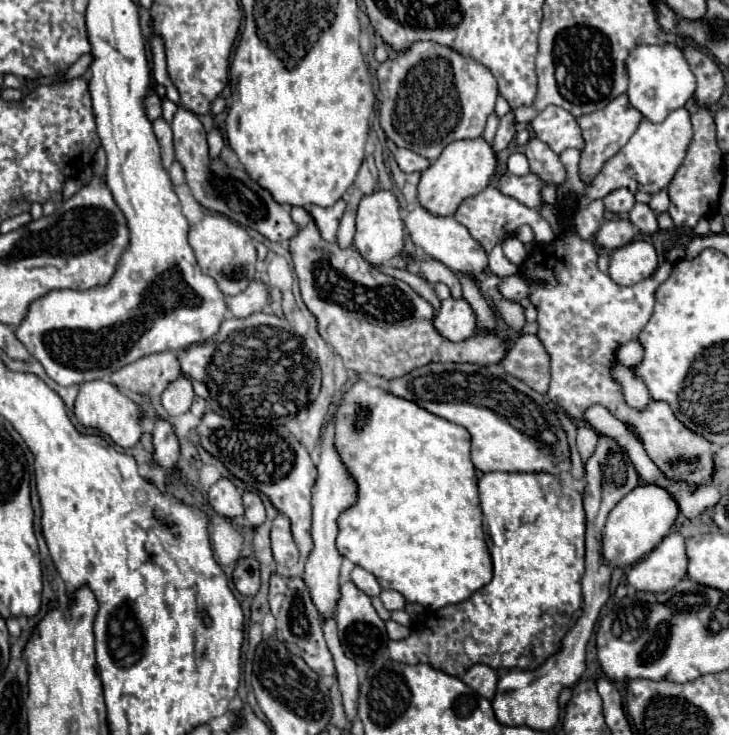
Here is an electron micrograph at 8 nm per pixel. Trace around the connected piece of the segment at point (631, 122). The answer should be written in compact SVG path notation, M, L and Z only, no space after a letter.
M625 93L619 95L617 99L613 99L607 107L603 107L603 109L599 109L595 113L589 113L589 115L583 115L583 117L577 119L579 125L581 125L583 137L585 137L585 149L581 151L581 163L579 163L581 179L583 181L585 179L593 179L601 171L603 163L607 159L611 159L631 139L631 135L639 127L641 119L643 119L643 115L635 107L631 107L631 103L629 103L629 99L627 99Z

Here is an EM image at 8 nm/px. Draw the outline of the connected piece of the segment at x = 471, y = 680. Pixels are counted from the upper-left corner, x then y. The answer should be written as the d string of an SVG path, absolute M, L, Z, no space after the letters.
M473 665L473 667L469 667L469 671L461 677L461 681L463 681L467 687L471 687L473 691L477 691L481 697L485 697L485 699L491 701L493 695L495 695L499 677L497 677L497 673L495 673L491 667L487 667L487 665Z

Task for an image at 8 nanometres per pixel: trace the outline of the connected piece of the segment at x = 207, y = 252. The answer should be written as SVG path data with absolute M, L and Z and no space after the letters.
M219 213L205 215L199 223L195 223L189 229L189 245L195 251L201 271L217 281L223 295L237 295L255 279L257 253L255 253L253 239L239 223L231 221L229 217Z

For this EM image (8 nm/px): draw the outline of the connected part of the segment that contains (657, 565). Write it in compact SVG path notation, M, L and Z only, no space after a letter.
M669 533L647 557L637 561L627 579L637 591L669 591L687 575L685 537Z

